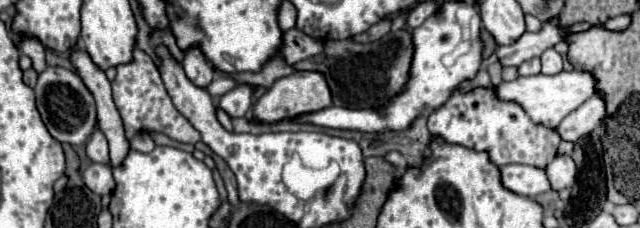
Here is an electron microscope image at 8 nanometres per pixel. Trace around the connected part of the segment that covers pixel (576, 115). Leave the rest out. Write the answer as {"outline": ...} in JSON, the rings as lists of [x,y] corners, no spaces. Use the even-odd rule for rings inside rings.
{"outline":[[[596,94],[592,98],[588,98],[580,108],[576,108],[574,112],[570,112],[556,128],[556,132],[560,134],[562,140],[568,142],[576,142],[578,138],[590,134],[600,120],[604,118],[606,110],[604,110],[604,100]]]}

